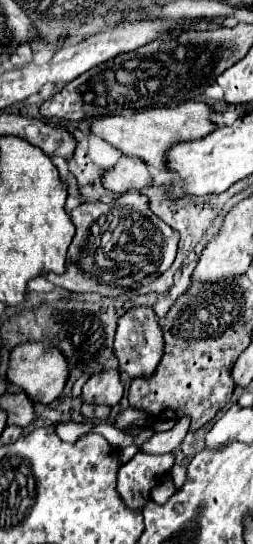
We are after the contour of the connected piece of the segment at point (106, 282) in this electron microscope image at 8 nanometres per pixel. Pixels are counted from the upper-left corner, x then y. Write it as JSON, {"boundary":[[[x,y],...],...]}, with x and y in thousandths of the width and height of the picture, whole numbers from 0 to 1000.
{"boundary":[[[502,353],[462,368],[415,371],[328,371],[281,390],[281,408],[296,412],[304,426],[265,460],[265,493],[249,504],[178,504],[178,511],[273,537],[375,537],[399,544],[478,544],[486,537],[542,533],[557,526],[597,522],[628,504],[644,504],[692,478],[700,467],[700,434],[692,423],[644,412],[589,382],[581,364],[549,353]]]}

